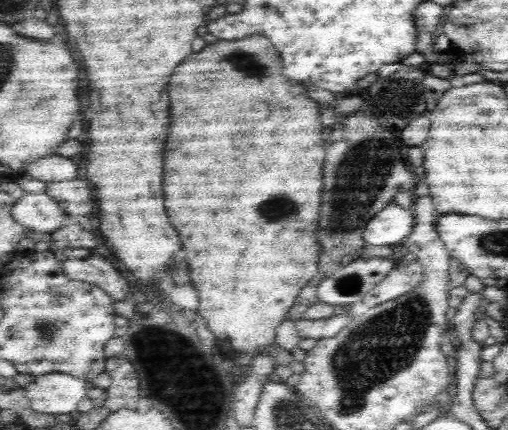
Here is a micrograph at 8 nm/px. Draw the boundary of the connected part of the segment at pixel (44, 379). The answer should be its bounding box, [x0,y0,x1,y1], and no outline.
[25,372,90,414]

